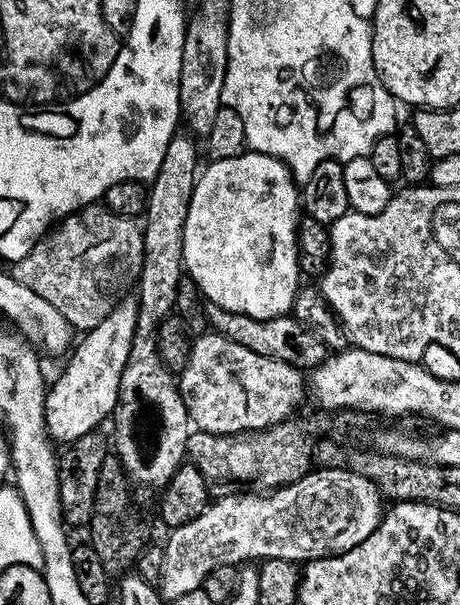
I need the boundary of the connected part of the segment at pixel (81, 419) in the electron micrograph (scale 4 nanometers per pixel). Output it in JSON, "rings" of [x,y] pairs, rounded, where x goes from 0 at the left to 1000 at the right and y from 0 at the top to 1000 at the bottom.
{"rings":[[[274,488],[263,493],[263,496],[252,501],[250,509],[239,514],[204,540],[204,544],[185,549],[180,552],[180,560],[176,565],[174,562],[167,565],[167,570],[159,575],[159,580],[154,582],[157,590],[150,593],[139,613],[128,620],[126,626],[115,633],[111,631],[111,636],[102,641],[102,646],[98,648],[98,658],[96,658],[96,699],[102,704],[104,721],[109,726],[117,727],[124,734],[130,736],[146,736],[163,727],[170,726],[170,722],[185,721],[187,716],[207,711],[233,688],[235,691],[250,681],[252,669],[254,669],[254,660],[257,660],[257,650],[261,648],[263,640],[263,617],[265,610],[272,608],[274,597],[280,593],[283,587],[283,574],[289,570],[289,560],[291,560],[291,550],[296,549],[298,540],[298,531],[300,531],[300,511],[298,511],[298,498],[293,489],[287,488]]]}

